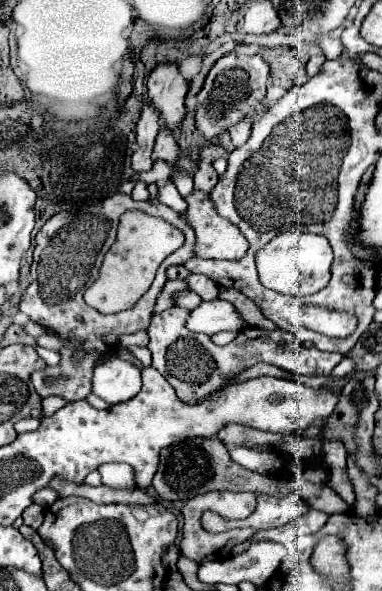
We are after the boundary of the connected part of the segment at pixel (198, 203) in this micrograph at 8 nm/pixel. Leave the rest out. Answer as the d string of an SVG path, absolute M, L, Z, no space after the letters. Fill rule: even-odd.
M193 190L187 198L187 210L183 216L183 220L195 230L195 256L197 258L221 258L221 260L241 260L245 256L245 252L249 250L249 242L245 240L245 236L241 236L239 228L235 224L231 224L229 220L225 220L223 216L219 216L213 208L213 202L209 200L207 192L201 190Z

